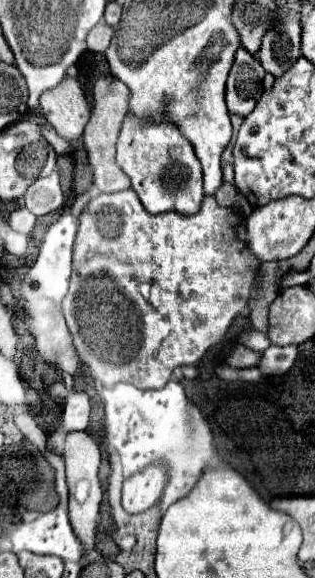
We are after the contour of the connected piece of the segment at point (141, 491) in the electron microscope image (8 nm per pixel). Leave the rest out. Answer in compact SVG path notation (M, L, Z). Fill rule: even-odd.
M148 467L130 479L124 481L122 487L122 507L126 513L136 515L148 511L160 497L166 485L166 471L164 467Z

